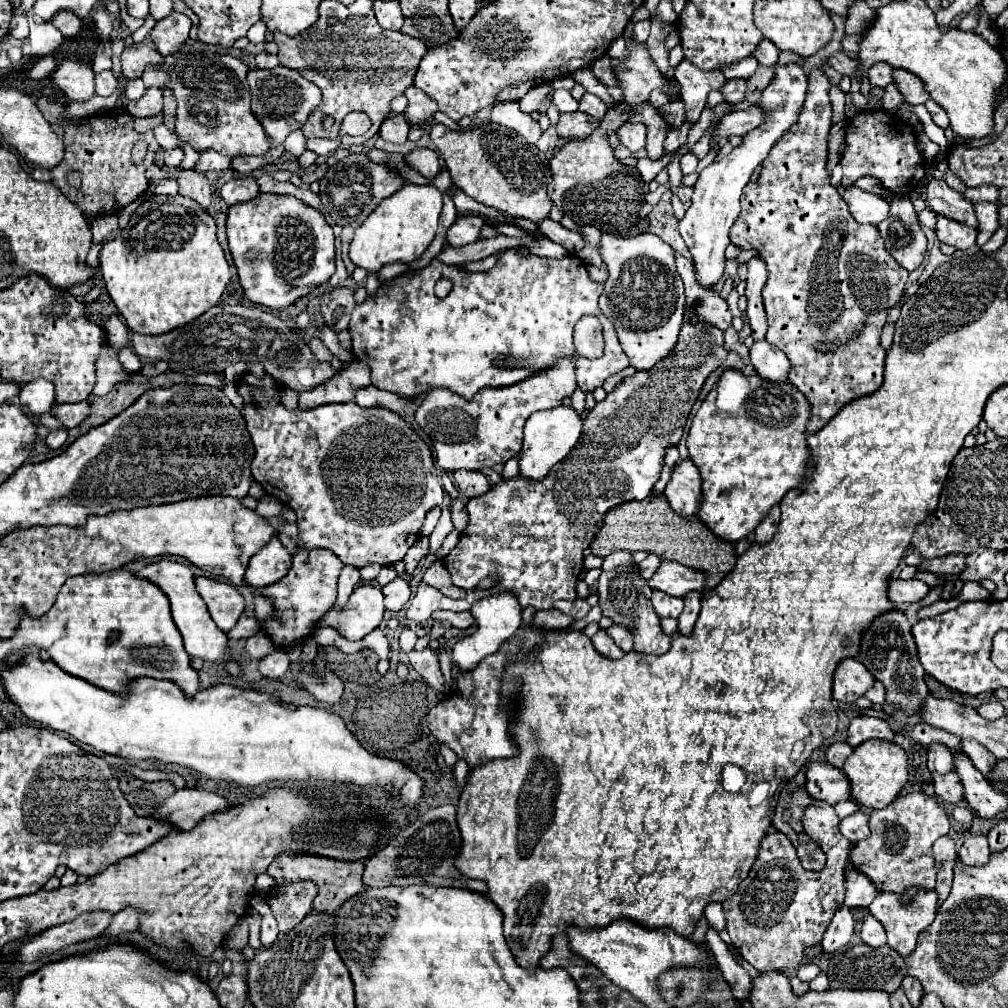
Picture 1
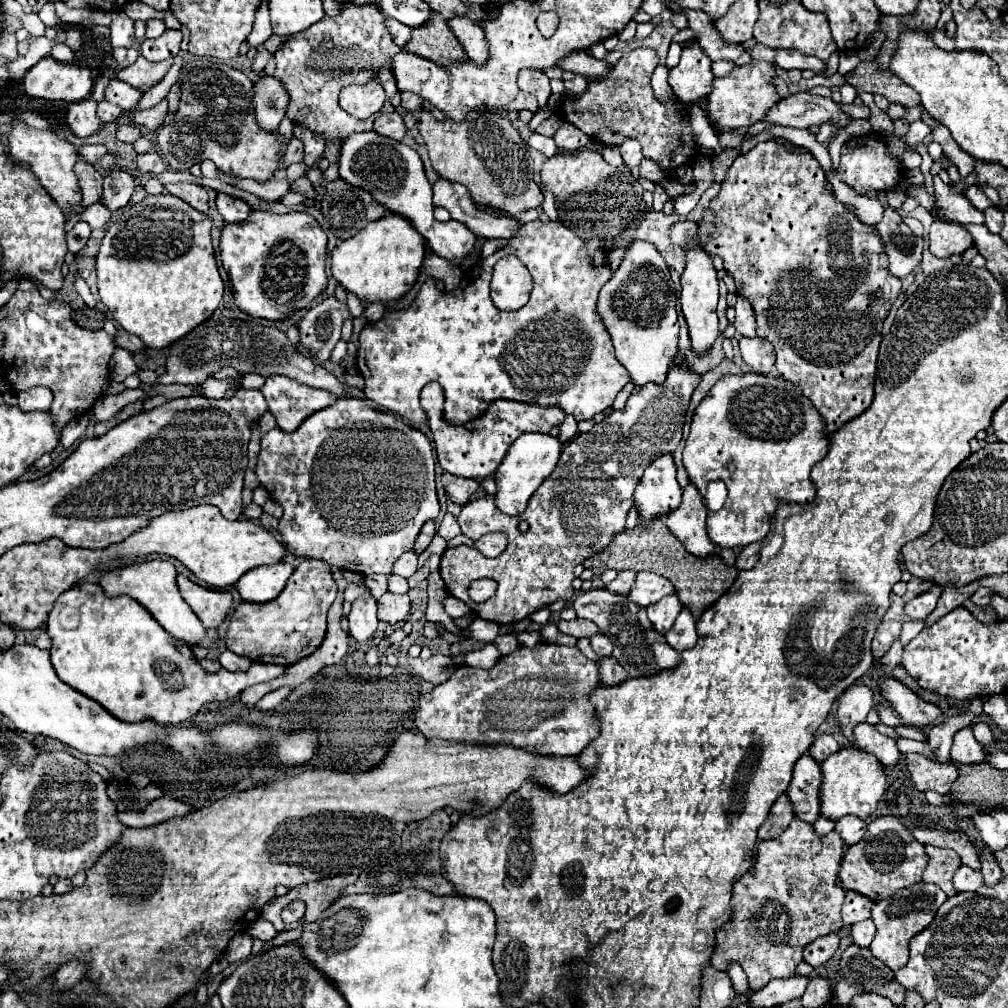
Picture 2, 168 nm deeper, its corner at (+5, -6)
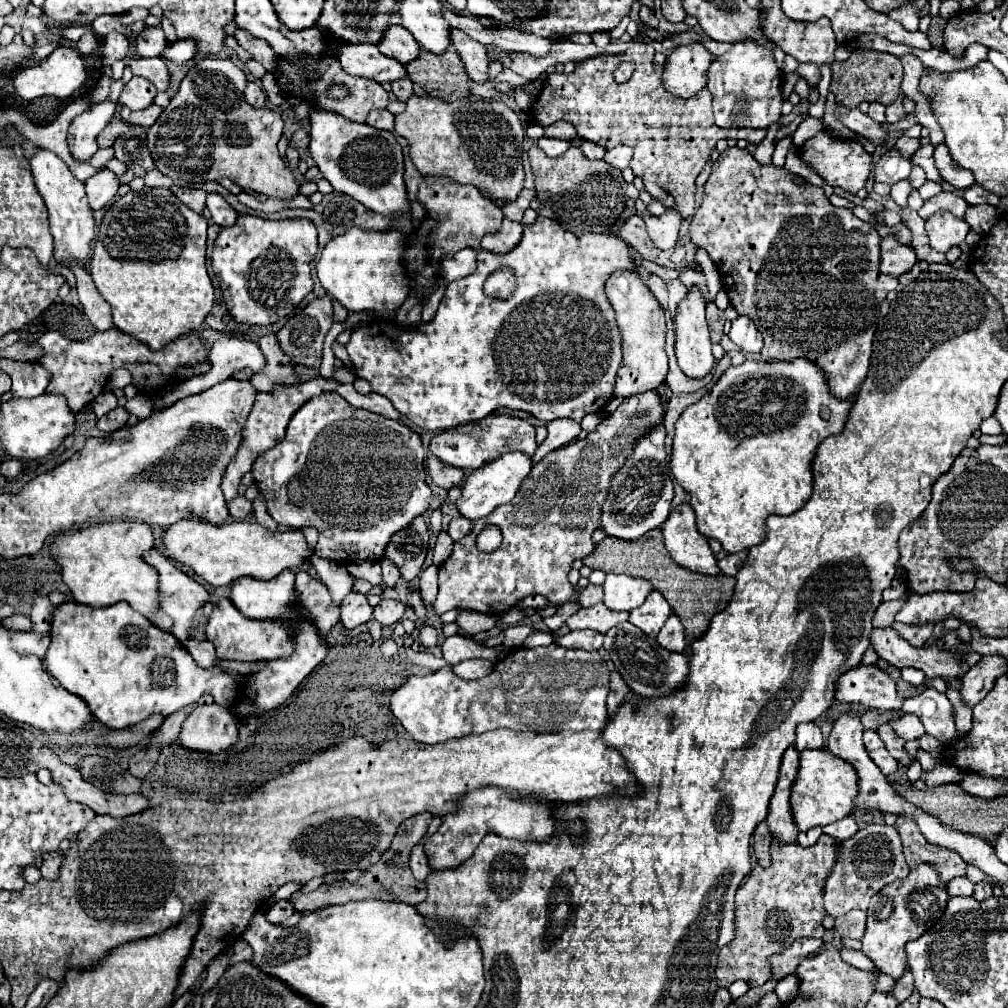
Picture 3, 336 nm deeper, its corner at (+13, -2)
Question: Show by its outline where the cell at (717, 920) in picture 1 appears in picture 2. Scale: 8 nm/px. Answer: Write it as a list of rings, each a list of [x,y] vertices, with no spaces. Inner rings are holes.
[[[729,962],[729,964],[727,964],[727,976],[731,978],[735,992],[739,992],[739,994],[745,994],[745,992],[749,990],[747,976],[745,976],[743,968],[741,968],[741,966],[737,966],[737,962]]]

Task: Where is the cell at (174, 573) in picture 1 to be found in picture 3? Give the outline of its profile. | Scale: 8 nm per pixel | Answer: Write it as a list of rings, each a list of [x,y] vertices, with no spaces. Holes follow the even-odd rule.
[[[115,520],[95,524],[83,530],[57,534],[51,542],[49,554],[61,568],[61,580],[69,586],[79,604],[87,606],[111,606],[115,602],[127,602],[143,616],[151,616],[159,606],[157,572],[143,562],[141,554],[153,548],[153,532],[143,522]]]

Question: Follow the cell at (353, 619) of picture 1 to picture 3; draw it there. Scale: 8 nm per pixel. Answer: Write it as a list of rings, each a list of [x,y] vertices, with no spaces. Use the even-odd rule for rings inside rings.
[[[349,592],[343,602],[341,602],[341,624],[351,630],[357,626],[363,626],[371,620],[373,608],[367,602],[365,594],[359,592]]]

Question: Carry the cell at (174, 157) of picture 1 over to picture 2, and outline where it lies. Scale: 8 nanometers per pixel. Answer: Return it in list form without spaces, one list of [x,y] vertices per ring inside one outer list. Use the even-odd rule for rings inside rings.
[[[147,152],[137,156],[137,166],[141,172],[151,172],[151,174],[161,174],[167,170],[167,164],[161,160],[159,152]]]

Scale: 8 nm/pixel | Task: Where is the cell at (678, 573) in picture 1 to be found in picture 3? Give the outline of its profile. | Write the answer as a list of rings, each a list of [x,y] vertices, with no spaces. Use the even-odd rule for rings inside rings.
[[[607,574],[603,582],[603,604],[617,612],[631,612],[643,604],[651,592],[651,584],[643,578],[625,574]]]

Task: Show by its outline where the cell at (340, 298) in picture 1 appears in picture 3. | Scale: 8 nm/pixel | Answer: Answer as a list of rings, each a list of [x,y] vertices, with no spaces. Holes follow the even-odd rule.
[[[329,296],[315,298],[299,314],[287,320],[287,324],[277,332],[277,340],[279,340],[281,350],[291,358],[291,366],[319,368],[321,358],[323,358],[323,340],[331,324],[333,324],[333,300]]]

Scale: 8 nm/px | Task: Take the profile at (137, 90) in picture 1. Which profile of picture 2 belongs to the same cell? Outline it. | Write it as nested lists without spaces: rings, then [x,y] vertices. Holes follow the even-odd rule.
[[[177,56],[177,58],[175,58],[175,64],[173,64],[173,68],[167,72],[167,76],[165,76],[159,84],[155,84],[155,86],[151,86],[147,92],[143,92],[141,104],[139,104],[137,108],[133,108],[131,112],[135,112],[135,110],[145,110],[145,108],[151,108],[151,106],[157,106],[157,104],[167,96],[169,88],[177,82],[179,70],[181,70],[183,64],[185,64],[185,60],[183,60],[181,56]]]

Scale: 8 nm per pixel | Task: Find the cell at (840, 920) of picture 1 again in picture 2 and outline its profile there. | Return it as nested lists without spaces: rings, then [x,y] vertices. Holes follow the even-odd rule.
[[[831,932],[829,936],[819,936],[809,944],[809,948],[805,948],[803,960],[809,962],[811,966],[821,966],[837,952],[837,948],[839,948],[839,934]]]

